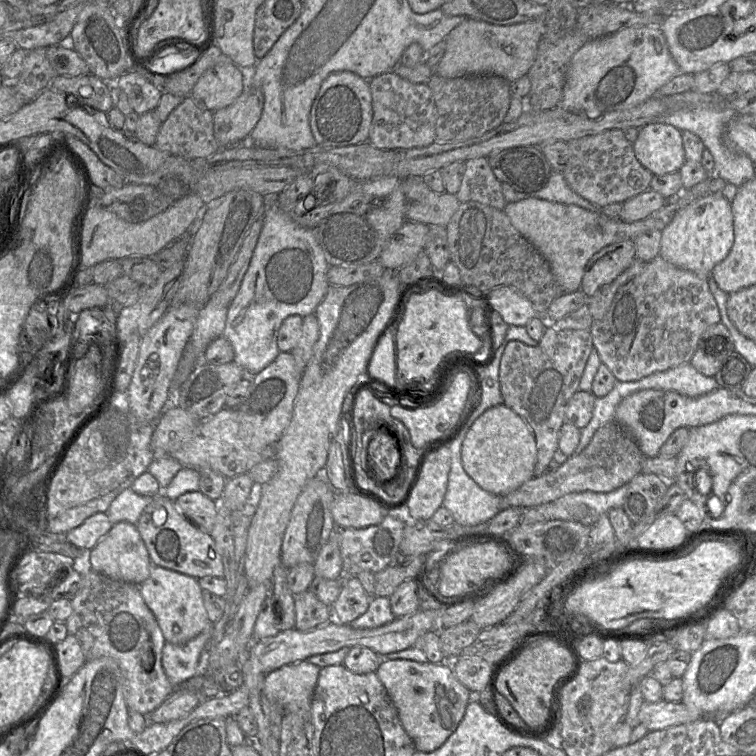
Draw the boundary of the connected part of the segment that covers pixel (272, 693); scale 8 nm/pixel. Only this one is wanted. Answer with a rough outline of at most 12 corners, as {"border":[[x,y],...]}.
{"border":[[307,660],[265,675],[263,693],[283,709],[309,707],[320,669]]}

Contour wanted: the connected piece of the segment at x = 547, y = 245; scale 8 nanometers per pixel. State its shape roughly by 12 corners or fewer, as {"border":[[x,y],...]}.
{"border":[[714,173],[643,220],[627,223],[530,197],[503,209],[549,263],[580,290],[602,248],[662,231],[727,182]]}

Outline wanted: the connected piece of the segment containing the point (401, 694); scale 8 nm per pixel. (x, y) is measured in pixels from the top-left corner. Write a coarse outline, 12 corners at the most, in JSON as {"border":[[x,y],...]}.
{"border":[[450,662],[380,664],[416,751],[462,721],[470,691]]}

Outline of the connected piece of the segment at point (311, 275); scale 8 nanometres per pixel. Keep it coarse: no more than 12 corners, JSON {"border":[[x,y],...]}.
{"border":[[266,200],[222,334],[250,377],[330,287],[315,231]]}

